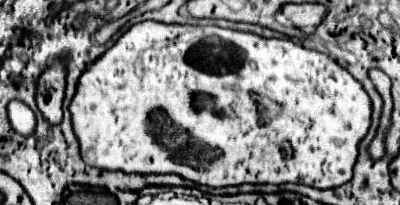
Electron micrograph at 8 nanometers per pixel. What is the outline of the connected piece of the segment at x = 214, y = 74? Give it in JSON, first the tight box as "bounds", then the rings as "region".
{"bounds":[69,21,371,189],"region":[[[141,21],[129,27],[113,47],[109,47],[101,57],[91,61],[83,75],[77,81],[75,97],[69,105],[75,137],[81,145],[83,161],[91,167],[105,171],[123,171],[123,173],[175,173],[183,179],[189,179],[197,185],[207,187],[229,187],[243,183],[301,183],[317,189],[341,187],[345,181],[351,181],[355,159],[359,157],[359,143],[371,127],[371,99],[363,85],[347,73],[335,59],[325,53],[305,49],[303,45],[291,39],[265,39],[255,33],[231,31],[223,27],[197,27],[197,25],[167,25],[157,21]]]}

